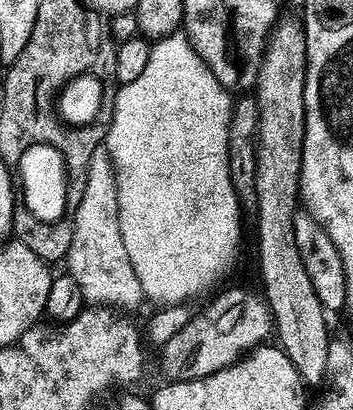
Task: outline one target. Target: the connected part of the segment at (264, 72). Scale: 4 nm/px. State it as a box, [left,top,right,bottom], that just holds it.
[253,19,332,385]

